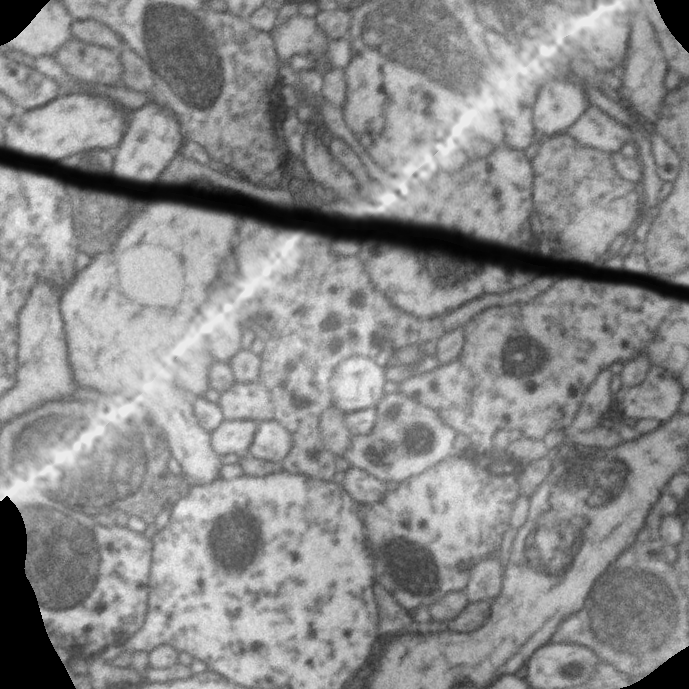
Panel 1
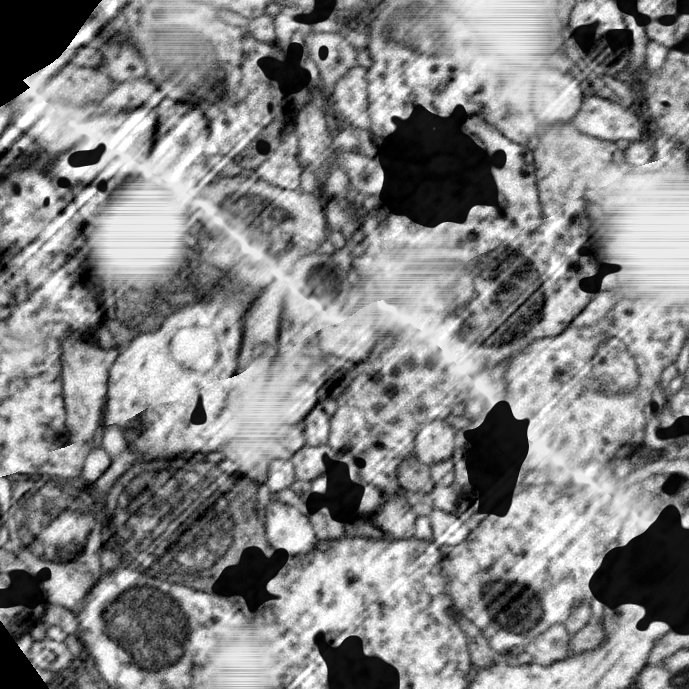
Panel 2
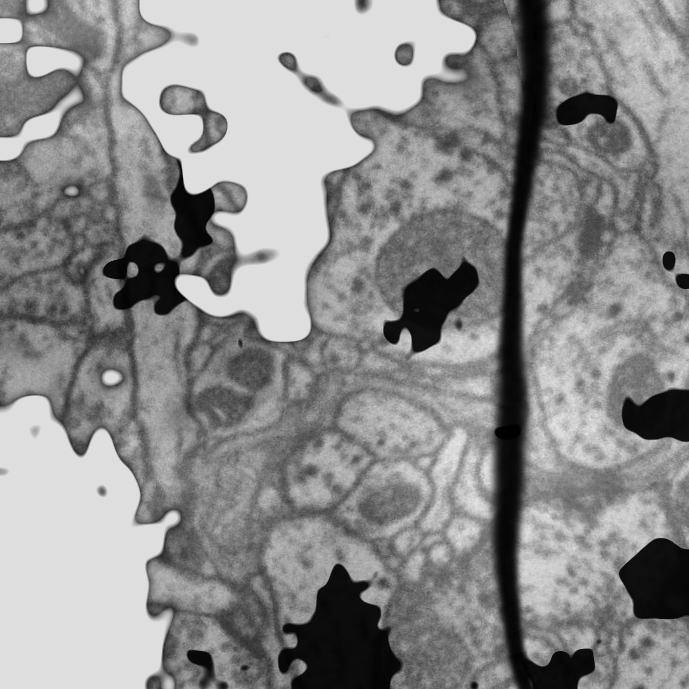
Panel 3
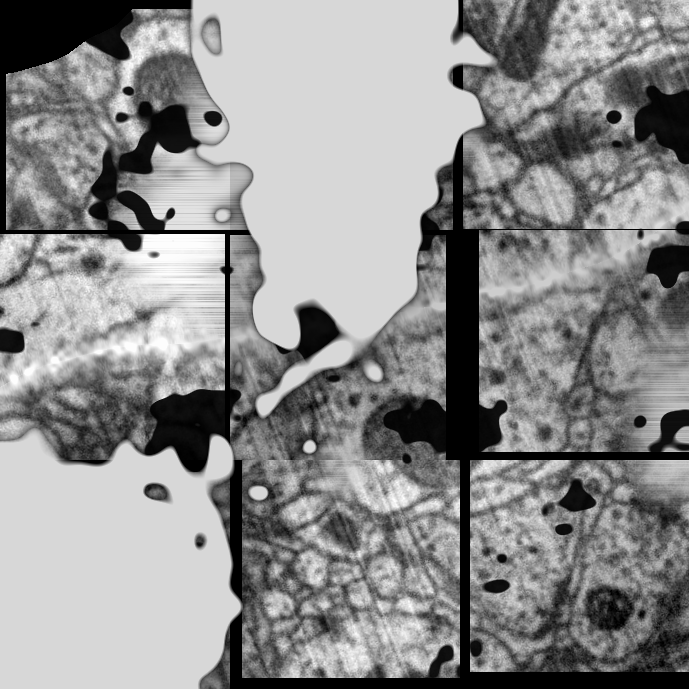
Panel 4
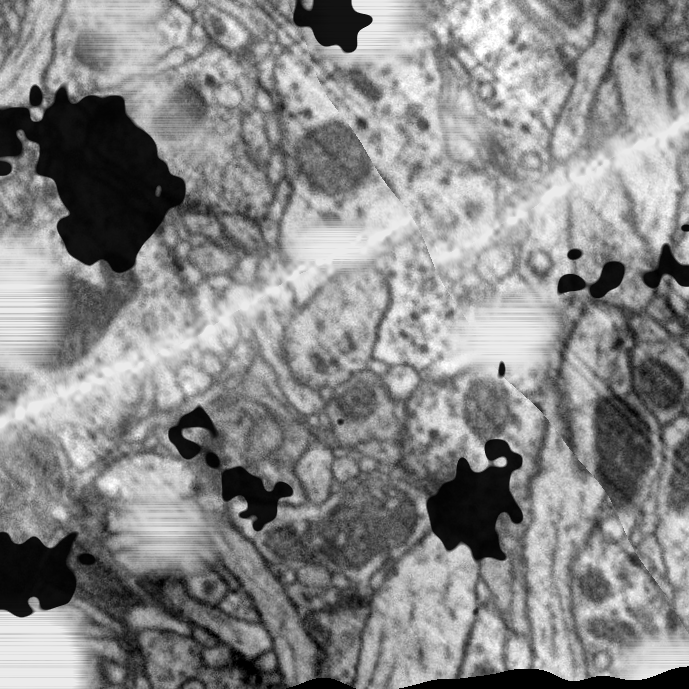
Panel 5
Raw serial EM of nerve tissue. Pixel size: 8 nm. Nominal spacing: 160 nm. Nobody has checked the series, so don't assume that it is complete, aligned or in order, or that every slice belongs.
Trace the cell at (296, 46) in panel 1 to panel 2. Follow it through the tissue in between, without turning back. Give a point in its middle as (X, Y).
(336, 57)

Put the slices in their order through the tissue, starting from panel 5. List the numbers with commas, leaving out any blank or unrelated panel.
5, 4, 3, 2, 1

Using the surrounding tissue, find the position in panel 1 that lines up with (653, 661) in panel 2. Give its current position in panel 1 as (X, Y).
(552, 646)

